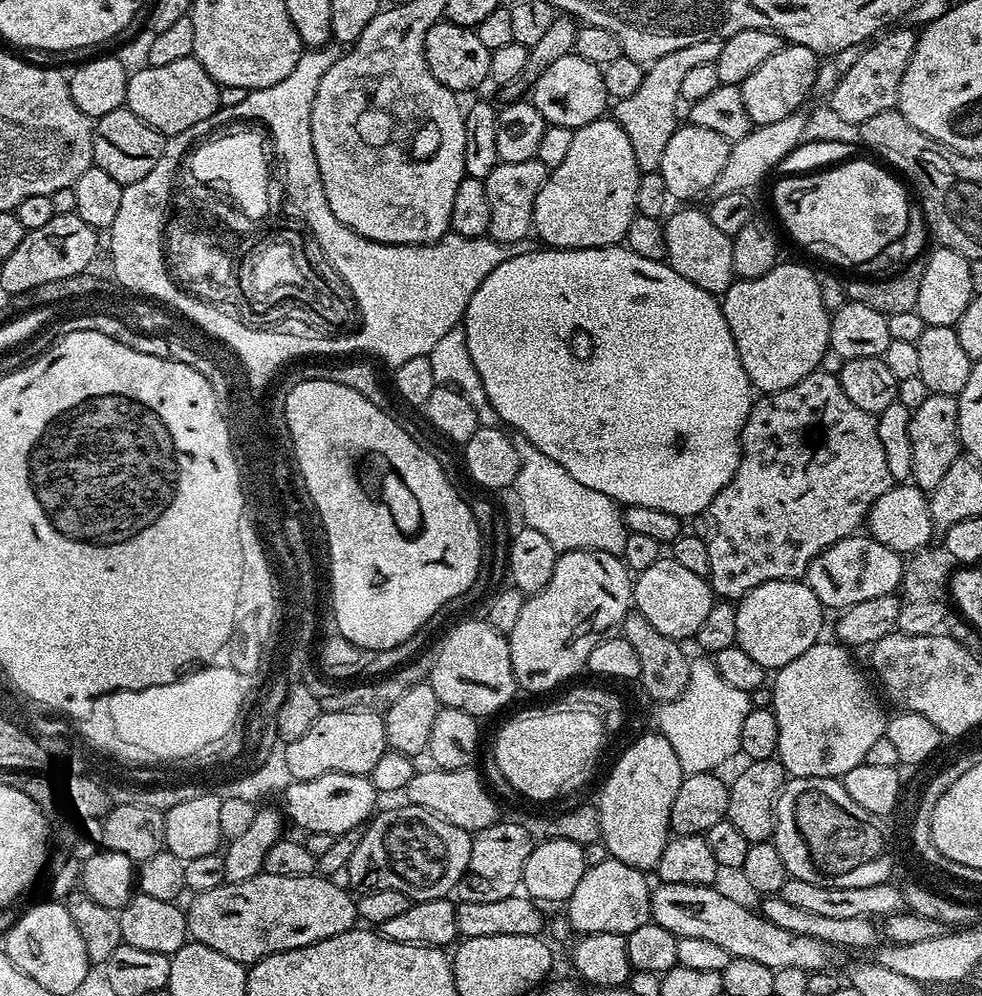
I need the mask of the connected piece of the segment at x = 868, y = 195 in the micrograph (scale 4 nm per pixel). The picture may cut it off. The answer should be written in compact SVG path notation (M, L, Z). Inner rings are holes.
M851 158L821 171L778 179L772 192L772 204L785 230L802 247L812 248L817 244L837 252L842 259L856 266L863 266L874 258L874 254L882 254L894 238L902 238L910 201L909 189L904 189L887 167L858 159Z

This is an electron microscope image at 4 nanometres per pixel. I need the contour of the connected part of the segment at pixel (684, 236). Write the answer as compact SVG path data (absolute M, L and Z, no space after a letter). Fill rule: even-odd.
M680 206L663 221L666 234L666 262L686 282L694 282L694 286L702 286L702 290L713 294L723 294L732 285L736 276L734 270L734 254L732 253L732 237L722 234L716 229L714 222L710 222L707 211L700 212L696 206Z

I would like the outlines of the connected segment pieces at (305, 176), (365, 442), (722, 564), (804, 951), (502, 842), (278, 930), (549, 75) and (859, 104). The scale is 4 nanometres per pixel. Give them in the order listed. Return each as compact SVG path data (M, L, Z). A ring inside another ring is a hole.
M336 46L301 51L298 66L294 66L294 70L290 70L282 82L249 91L248 97L243 102L238 102L238 106L221 108L210 118L198 122L198 126L190 126L190 130L182 130L182 134L171 137L164 145L162 158L158 158L158 166L154 166L146 178L124 185L122 203L118 205L118 215L110 229L112 272L122 287L129 288L132 291L130 293L137 297L151 298L167 306L173 313L191 321L195 327L221 343L228 341L235 344L247 364L260 372L283 369L283 364L295 356L316 358L319 352L369 352L370 355L385 360L389 366L401 364L409 358L427 356L445 334L450 334L450 330L463 321L466 306L470 306L470 298L474 298L474 290L486 282L486 277L497 266L502 266L502 262L510 258L518 258L518 254L534 254L538 251L537 241L531 235L509 244L488 236L466 238L455 234L443 236L432 244L383 244L362 238L338 222L330 210L330 202L326 202L326 190L322 190L322 174L318 174L318 158L314 158L310 114L314 94L318 94L318 82L322 82L322 74L326 74L326 70L334 66L341 55L341 49Z
M297 380L292 386L282 399L284 416L307 499L312 508L316 507L316 512L320 515L318 524L325 528L325 534L330 538L330 574L332 581L336 583L336 616L340 628L344 628L344 636L350 638L350 642L362 646L368 652L388 652L391 648L406 643L408 639L413 639L418 628L432 618L439 607L452 604L458 598L460 600L466 592L473 589L475 579L482 572L482 546L478 525L465 497L452 485L449 473L440 464L440 456L427 452L390 413L383 412L385 409L381 405L370 402L370 398L362 398L362 394L358 394L358 390L350 390L350 386L338 386L338 382Z
M814 371L806 378L802 378L802 382L798 382L786 390L761 395L753 403L750 414L746 418L746 426L740 435L740 468L737 470L735 478L716 495L707 511L707 515L712 516L712 524L716 529L713 530L712 536L707 537L710 550L710 570L706 579L712 585L713 593L725 601L739 601L740 597L750 590L762 586L762 582L798 580L807 577L812 559L825 552L830 546L834 546L834 542L853 535L859 529L856 527L859 524L861 527L867 521L868 511L872 508L873 502L882 498L882 494L886 494L886 490L894 487L890 469L886 466L886 454L882 451L881 440L878 439L876 416L860 409L859 406L854 406L854 402L850 402L850 398L846 398L845 392L842 391L839 375L832 373L831 376L830 373L824 371Z
M661 884L652 888L652 920L658 926L666 926L677 938L706 938L722 946L730 955L762 962L772 969L797 968L809 974L822 972L829 967L833 949L818 938L806 934L794 934L774 926L759 911L751 912L732 896L719 892L719 887L706 884Z
M497 822L472 836L470 862L456 884L454 896L461 904L466 902L498 902L517 895L524 879L526 858L530 858L534 839L520 824Z
M261 871L254 878L246 878L246 882L219 884L214 890L191 897L192 905L186 908L188 935L195 943L210 946L210 950L218 950L218 954L226 954L226 958L234 958L234 962L245 966L270 954L334 938L358 924L353 893L336 882L319 874L281 878Z
M575 54L558 58L558 62L546 66L546 70L531 81L530 88L531 102L538 114L542 114L545 125L566 126L575 130L601 119L605 115L604 107L610 104L601 65L586 62L586 58Z
M896 26L877 35L863 49L865 52L861 51L857 55L854 66L846 70L846 74L838 81L836 89L830 94L832 112L842 123L858 126L866 122L866 118L874 118L874 114L891 112L897 107L898 90L906 74L906 66L914 54L916 37L917 33L911 27Z

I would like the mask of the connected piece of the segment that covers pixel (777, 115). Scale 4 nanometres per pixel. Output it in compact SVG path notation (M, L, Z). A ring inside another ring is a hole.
M785 43L778 54L770 54L750 78L739 85L742 106L751 118L753 125L759 126L770 122L782 122L790 114L801 111L805 106L804 99L813 95L816 87L816 70L818 57L814 50L806 50L806 46Z

